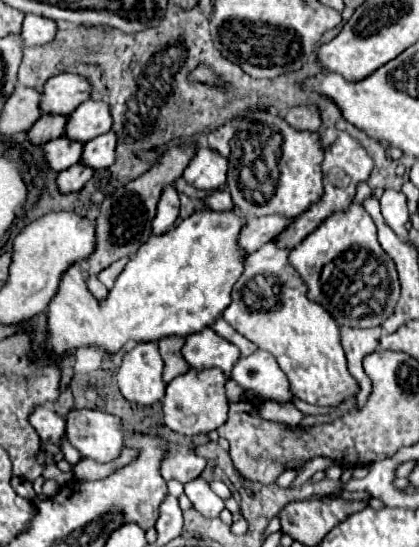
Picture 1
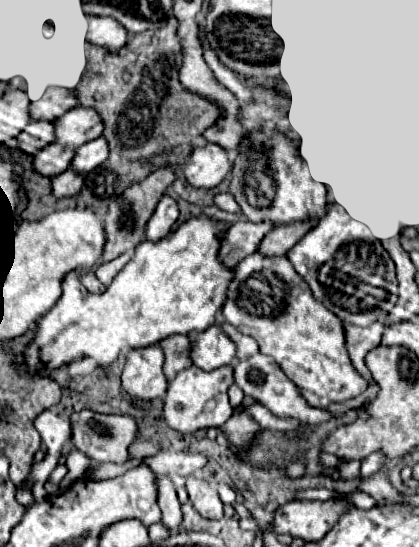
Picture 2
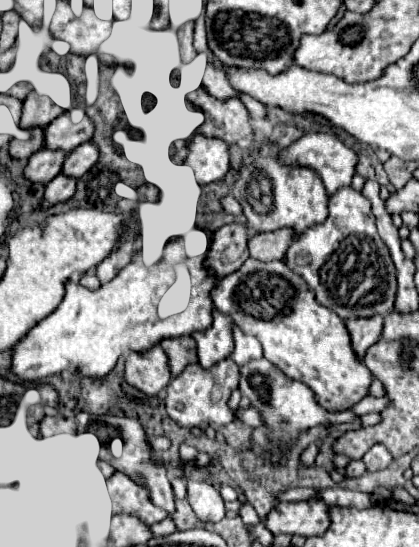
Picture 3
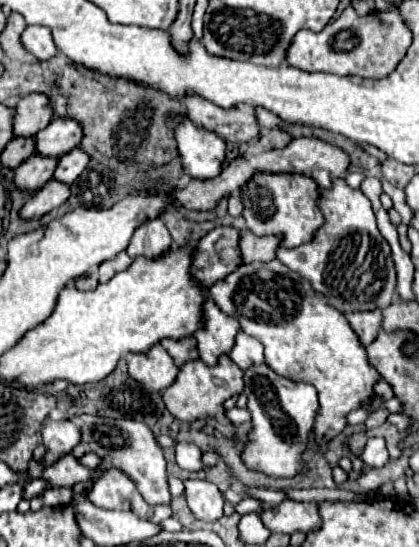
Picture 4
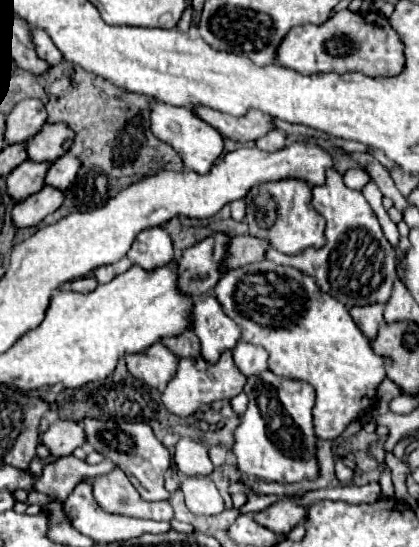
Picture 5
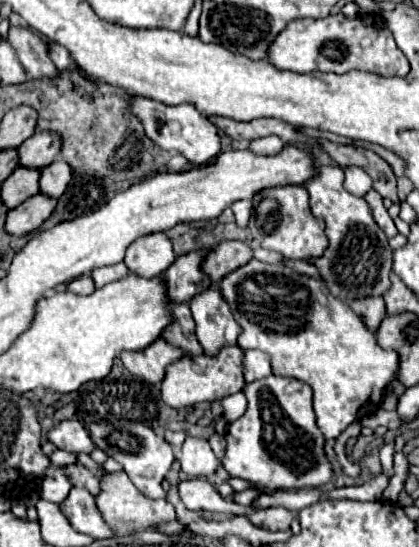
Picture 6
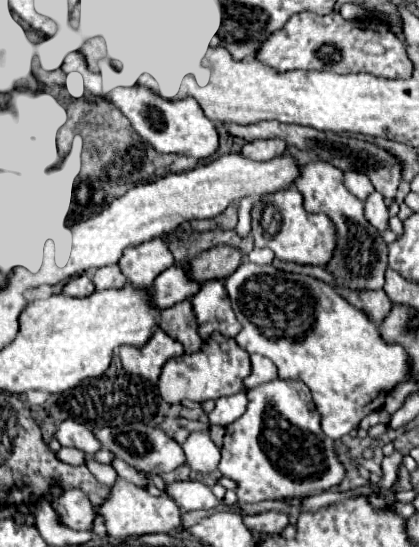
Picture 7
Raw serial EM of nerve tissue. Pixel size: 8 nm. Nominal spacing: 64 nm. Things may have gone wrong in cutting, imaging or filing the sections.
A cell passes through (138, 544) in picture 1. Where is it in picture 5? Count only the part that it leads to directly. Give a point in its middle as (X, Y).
(86, 516)

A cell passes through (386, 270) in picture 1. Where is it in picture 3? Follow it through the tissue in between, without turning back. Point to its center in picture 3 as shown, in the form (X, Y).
(368, 288)

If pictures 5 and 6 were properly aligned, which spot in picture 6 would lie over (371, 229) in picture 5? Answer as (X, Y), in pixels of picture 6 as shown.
(371, 229)

